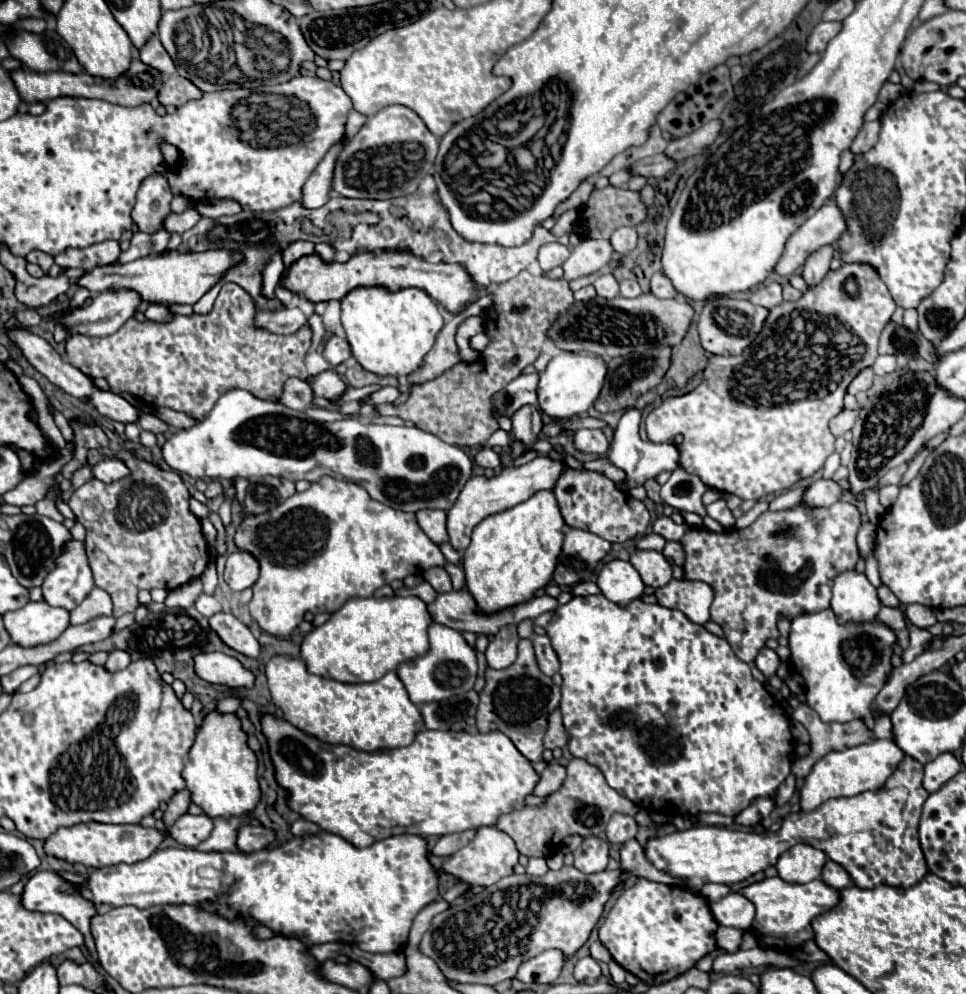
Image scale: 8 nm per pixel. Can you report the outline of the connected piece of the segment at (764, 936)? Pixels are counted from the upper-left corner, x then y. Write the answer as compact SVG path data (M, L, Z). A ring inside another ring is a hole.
M764 877L762 881L754 881L748 887L742 887L738 893L750 899L756 907L752 931L756 933L762 945L778 953L792 953L804 941L812 939L812 919L832 909L840 899L838 891L828 887L822 879L810 883L786 883L780 877Z

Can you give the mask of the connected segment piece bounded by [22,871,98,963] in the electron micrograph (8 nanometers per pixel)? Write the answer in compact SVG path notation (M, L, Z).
M36 871L26 887L24 887L24 893L22 893L22 905L30 911L42 911L42 913L58 913L62 915L66 921L70 921L76 929L82 931L84 935L84 943L86 943L86 949L90 953L90 959L94 963L98 963L98 957L96 957L96 945L94 945L94 939L92 939L92 933L90 933L90 919L92 915L96 913L96 905L90 901L90 899L84 899L80 895L80 885L72 883L72 881L66 881L64 877L60 877L56 871Z

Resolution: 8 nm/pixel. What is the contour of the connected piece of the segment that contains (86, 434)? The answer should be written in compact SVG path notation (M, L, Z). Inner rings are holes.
M78 419L70 421L70 427L74 431L74 445L76 445L76 453L74 459L62 469L62 475L66 479L72 479L74 471L78 467L82 467L86 463L86 453L90 449L100 449L100 447L108 447L108 439L104 435L104 431L100 427L90 427Z

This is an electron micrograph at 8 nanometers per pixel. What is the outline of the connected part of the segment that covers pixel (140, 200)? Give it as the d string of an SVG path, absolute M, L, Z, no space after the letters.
M156 173L144 179L136 193L136 205L132 209L132 219L140 227L140 231L152 233L162 227L164 219L170 213L172 191L164 175Z

